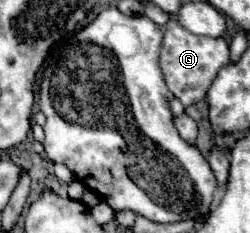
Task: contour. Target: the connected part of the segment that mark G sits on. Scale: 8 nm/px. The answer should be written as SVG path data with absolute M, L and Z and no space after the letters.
M175 18L165 24L165 36L161 46L161 70L165 76L165 84L175 98L181 100L183 106L197 104L205 98L209 86L217 78L219 70L229 62L229 44L223 36L197 36L185 30Z

